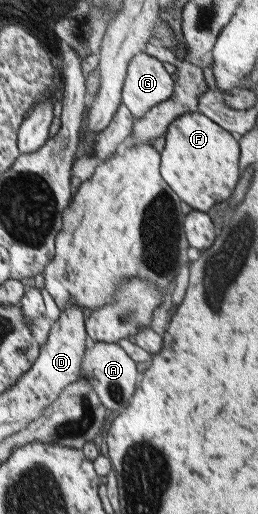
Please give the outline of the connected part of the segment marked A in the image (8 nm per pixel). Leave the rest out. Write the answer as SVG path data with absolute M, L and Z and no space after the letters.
M89 341L87 354L84 356L82 376L96 388L101 403L113 409L123 411L130 406L136 385L141 377L137 371L137 362L118 344Z

